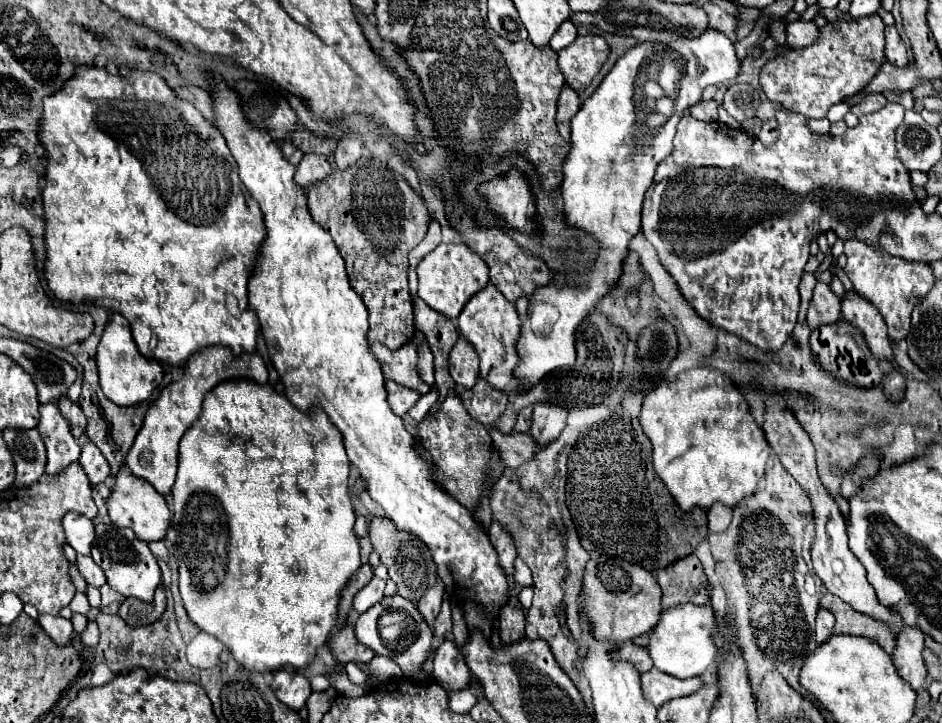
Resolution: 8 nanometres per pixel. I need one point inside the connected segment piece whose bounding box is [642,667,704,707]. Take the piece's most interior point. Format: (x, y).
(658, 687)

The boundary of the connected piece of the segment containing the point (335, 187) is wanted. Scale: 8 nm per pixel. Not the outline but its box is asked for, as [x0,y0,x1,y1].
[306,153,430,349]

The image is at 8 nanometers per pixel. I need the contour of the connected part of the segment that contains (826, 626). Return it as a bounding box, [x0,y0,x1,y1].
[816,609,834,643]

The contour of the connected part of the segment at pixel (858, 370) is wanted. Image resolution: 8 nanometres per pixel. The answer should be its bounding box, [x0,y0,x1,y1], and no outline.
[810,319,884,387]

